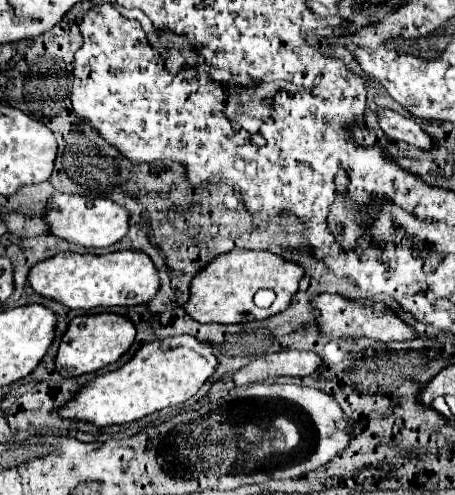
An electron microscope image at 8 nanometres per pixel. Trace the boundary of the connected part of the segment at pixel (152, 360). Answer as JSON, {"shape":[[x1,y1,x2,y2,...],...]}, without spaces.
{"shape":[[183,334,167,340,153,340,151,344,143,344,125,366,83,384,67,404,59,406,57,414,61,420,81,420,97,428,141,420,161,408,189,400,215,372,215,366,217,360,211,346,193,336]]}

